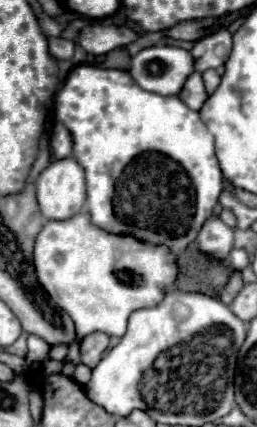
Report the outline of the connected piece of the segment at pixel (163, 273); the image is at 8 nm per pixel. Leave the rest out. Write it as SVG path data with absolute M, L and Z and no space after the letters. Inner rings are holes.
M75 214L73 218L65 222L47 222L43 230L35 238L35 248L33 248L33 264L35 264L35 274L45 292L57 302L61 310L65 310L77 330L79 336L87 336L91 332L105 332L109 336L123 336L127 330L127 320L131 312L139 308L149 308L157 306L167 292L167 286L175 282L177 278L177 266L173 264L175 256L171 254L171 266L169 266L169 250L165 246L149 246L143 244L131 236L115 236L109 234L97 226L91 224L89 214Z

